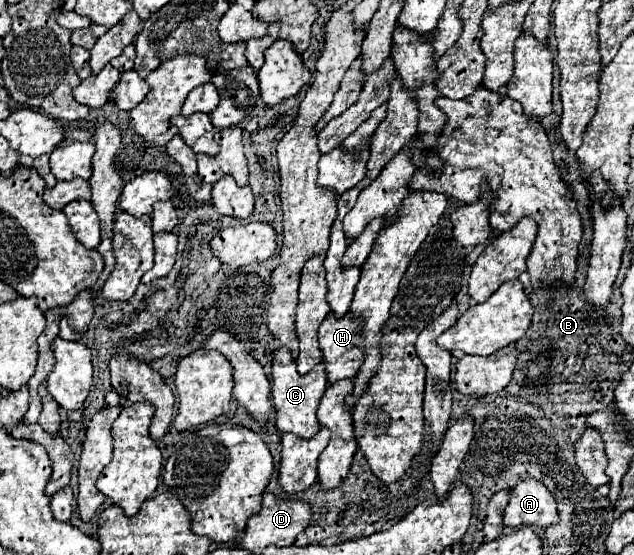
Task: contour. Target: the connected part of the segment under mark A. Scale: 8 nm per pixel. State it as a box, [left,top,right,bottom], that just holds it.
[503,479,559,527]

